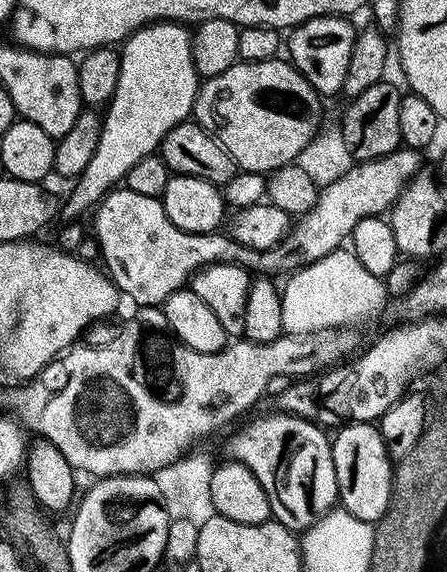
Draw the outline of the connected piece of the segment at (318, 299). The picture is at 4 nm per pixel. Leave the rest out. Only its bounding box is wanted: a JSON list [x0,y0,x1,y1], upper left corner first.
[281,249,386,335]

